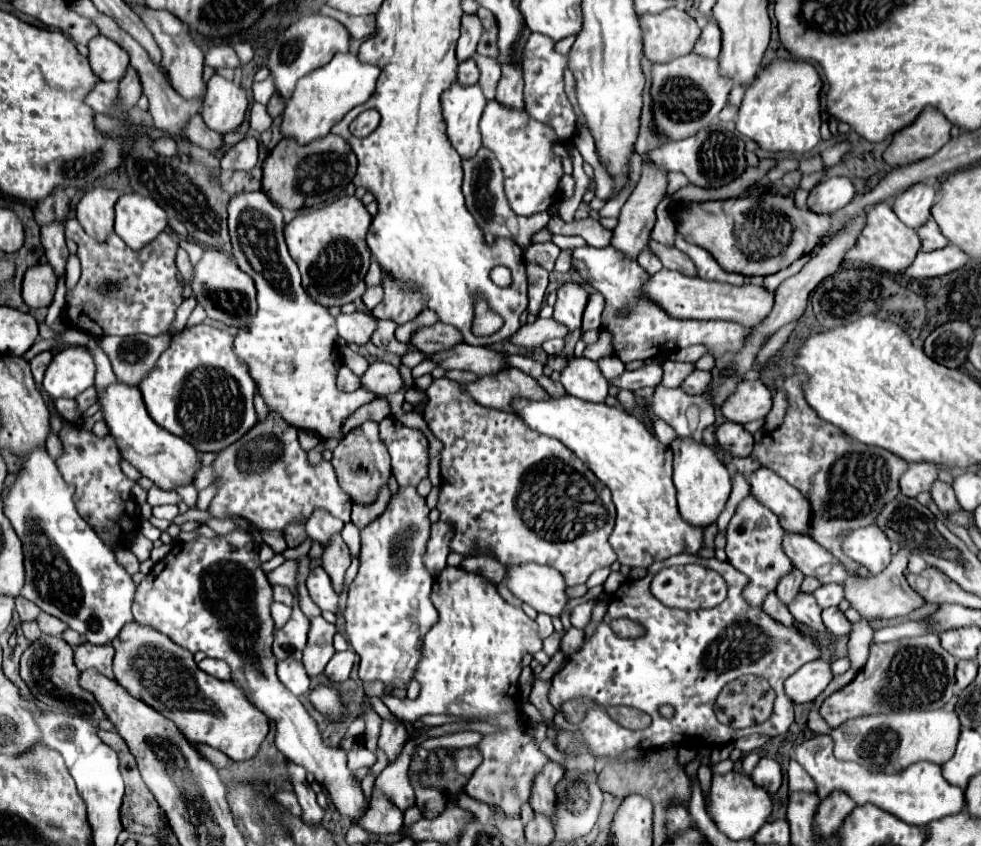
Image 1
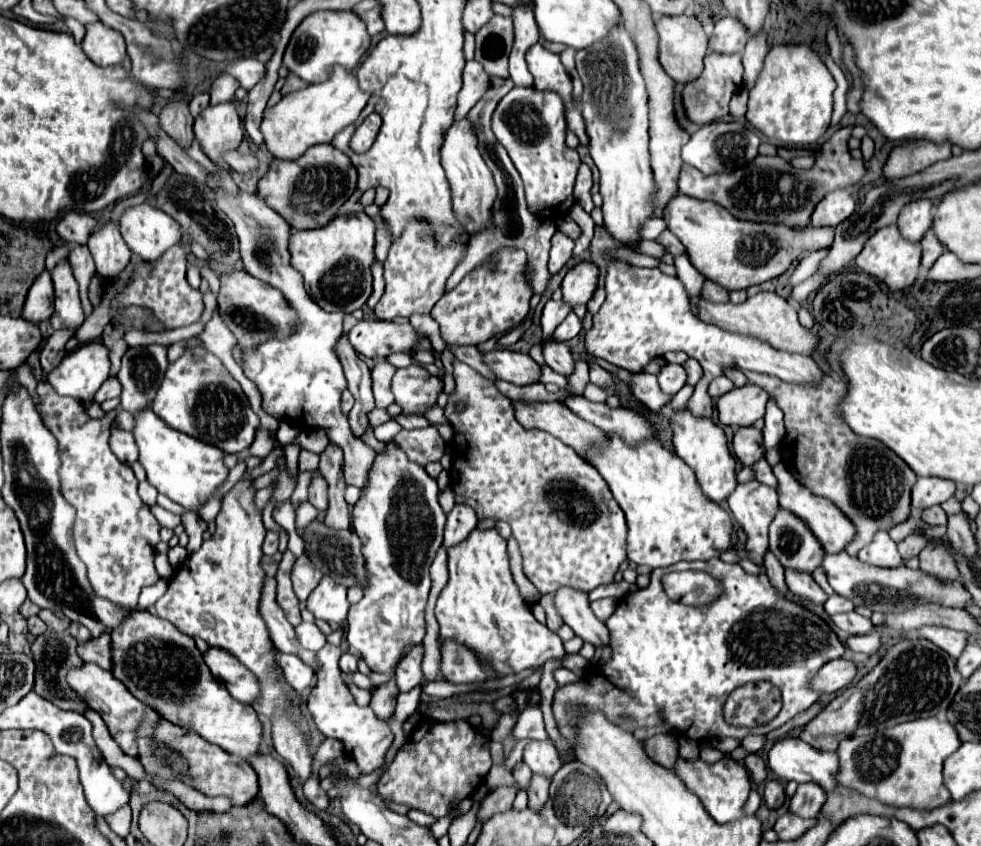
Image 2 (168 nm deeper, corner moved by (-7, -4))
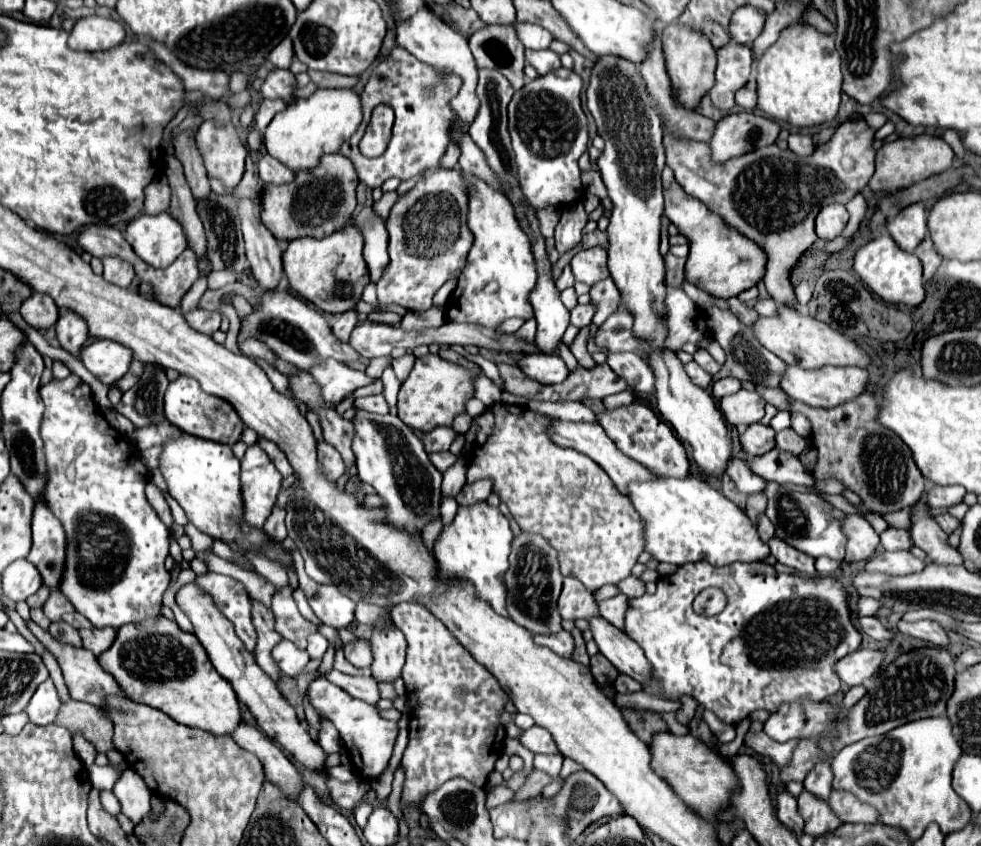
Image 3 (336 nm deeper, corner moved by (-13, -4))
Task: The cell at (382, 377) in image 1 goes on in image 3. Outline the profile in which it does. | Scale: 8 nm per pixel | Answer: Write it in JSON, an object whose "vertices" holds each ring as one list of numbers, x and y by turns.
{"vertices":[[429,353,425,357,419,357,415,361,415,367,411,371,411,375,407,377,407,381,401,385,399,391,399,419,407,425,411,425,413,429,419,429,423,433,445,425,451,427,453,419,461,413,465,413,465,405,469,399,473,399,475,395,475,387,473,381,479,373,465,369,459,363,453,361,445,361,435,353]]}

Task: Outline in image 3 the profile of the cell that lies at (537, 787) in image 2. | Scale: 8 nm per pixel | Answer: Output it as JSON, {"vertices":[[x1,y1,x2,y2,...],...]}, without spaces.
{"vertices":[[553,753,553,755,535,755,535,769,541,769,545,773,551,773,553,779,559,777,559,771,561,771,561,763,563,763,563,755,561,753]]}

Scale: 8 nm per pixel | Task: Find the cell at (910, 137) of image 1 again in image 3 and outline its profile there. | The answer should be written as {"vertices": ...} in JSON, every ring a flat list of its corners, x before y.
{"vertices":[[923,133,917,137,899,137,895,141,885,143,877,151,877,169,869,181,869,189,873,193,879,193,879,191,895,191,895,189,909,187,913,183,923,181,925,177,947,171,953,163,953,157,955,157,953,149,941,137,935,137,929,133]]}

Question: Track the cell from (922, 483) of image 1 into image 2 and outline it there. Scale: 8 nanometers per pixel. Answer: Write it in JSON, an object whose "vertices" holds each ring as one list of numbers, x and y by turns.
{"vertices":[[919,477,913,485,911,499,913,507,927,509,931,505,941,505,955,493,955,483,941,477]]}

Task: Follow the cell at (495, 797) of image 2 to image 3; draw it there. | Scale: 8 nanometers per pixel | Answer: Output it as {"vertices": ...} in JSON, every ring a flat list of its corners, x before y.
{"vertices":[[543,771,531,773,531,777,529,777,527,783,523,785,523,789,515,793,515,801,523,801,523,799,531,797,531,793,541,793,543,787,547,787,549,783,551,783,551,775,547,775,547,773,543,773]]}

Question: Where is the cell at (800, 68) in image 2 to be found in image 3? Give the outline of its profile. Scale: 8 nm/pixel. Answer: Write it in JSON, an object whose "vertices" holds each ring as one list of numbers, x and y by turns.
{"vertices":[[791,23,783,29,779,39,757,59,757,109,775,121,785,121,795,127,811,127,825,121,831,121,837,115,841,103,841,59,835,49,833,35,821,33,811,25]]}

